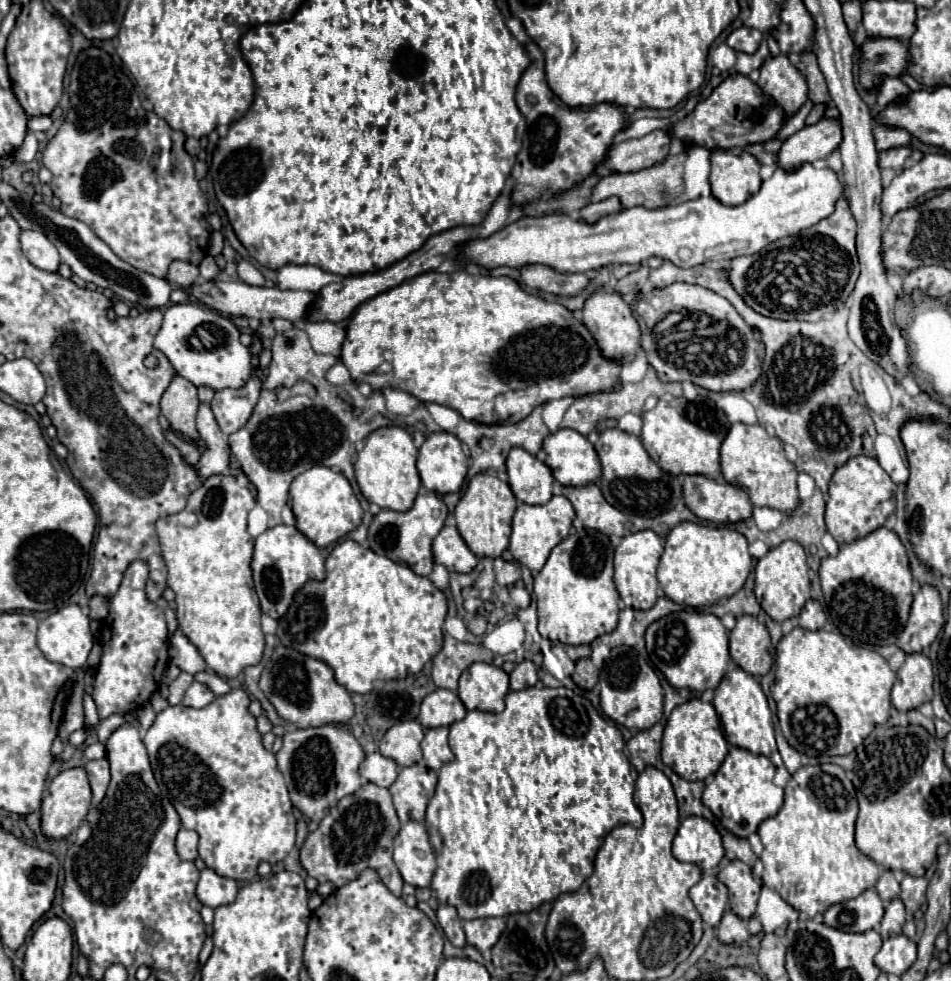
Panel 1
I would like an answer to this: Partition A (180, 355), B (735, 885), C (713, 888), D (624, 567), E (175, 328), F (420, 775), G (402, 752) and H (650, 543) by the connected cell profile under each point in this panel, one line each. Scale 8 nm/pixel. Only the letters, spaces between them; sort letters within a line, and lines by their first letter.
A E
B
C
D H
F
G

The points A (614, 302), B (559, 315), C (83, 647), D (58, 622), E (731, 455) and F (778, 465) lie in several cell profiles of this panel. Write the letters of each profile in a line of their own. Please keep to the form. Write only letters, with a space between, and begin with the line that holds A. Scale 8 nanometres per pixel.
A
B
C D
E F

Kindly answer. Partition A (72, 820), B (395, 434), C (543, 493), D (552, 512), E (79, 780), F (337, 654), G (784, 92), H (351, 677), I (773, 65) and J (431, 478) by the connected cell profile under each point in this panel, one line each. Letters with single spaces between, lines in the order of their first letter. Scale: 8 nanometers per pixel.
A E
B
C
D
F H
G I
J

